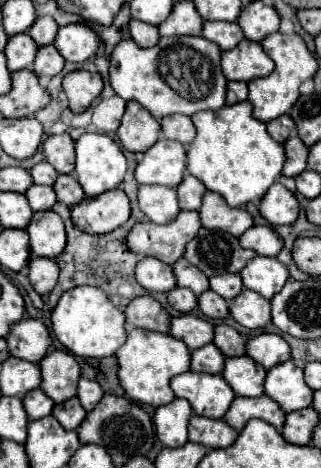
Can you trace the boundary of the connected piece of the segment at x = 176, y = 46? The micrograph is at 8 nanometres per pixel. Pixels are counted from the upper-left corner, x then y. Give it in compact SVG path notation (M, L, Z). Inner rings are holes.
M202 36L160 38L160 42L152 48L140 48L134 40L122 40L110 56L110 84L118 96L122 96L124 100L136 100L146 110L150 110L156 120L162 120L170 114L192 116L200 110L218 110L224 106L228 84L220 68L220 54L220 46Z

